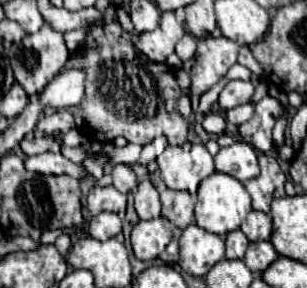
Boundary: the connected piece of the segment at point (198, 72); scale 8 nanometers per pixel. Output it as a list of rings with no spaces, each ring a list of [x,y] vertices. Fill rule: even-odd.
[[[225,36],[199,38],[193,58],[183,62],[183,70],[191,76],[189,92],[201,96],[215,86],[227,70],[237,64],[237,52],[239,44]]]

